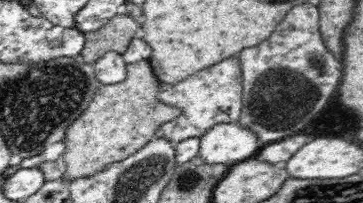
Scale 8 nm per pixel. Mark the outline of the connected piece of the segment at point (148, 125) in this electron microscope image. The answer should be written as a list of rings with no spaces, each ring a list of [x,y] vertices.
[[[149,60],[127,64],[123,81],[99,86],[88,108],[66,130],[65,150],[61,154],[66,172],[62,181],[70,183],[71,180],[92,176],[109,164],[132,156],[158,136],[158,128],[162,124],[178,118],[182,109],[158,101],[160,86]]]

